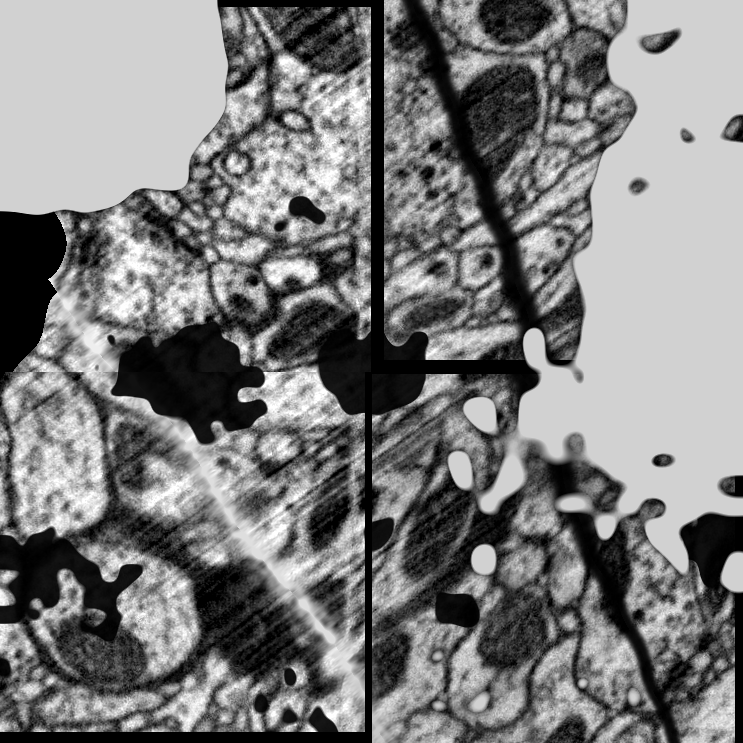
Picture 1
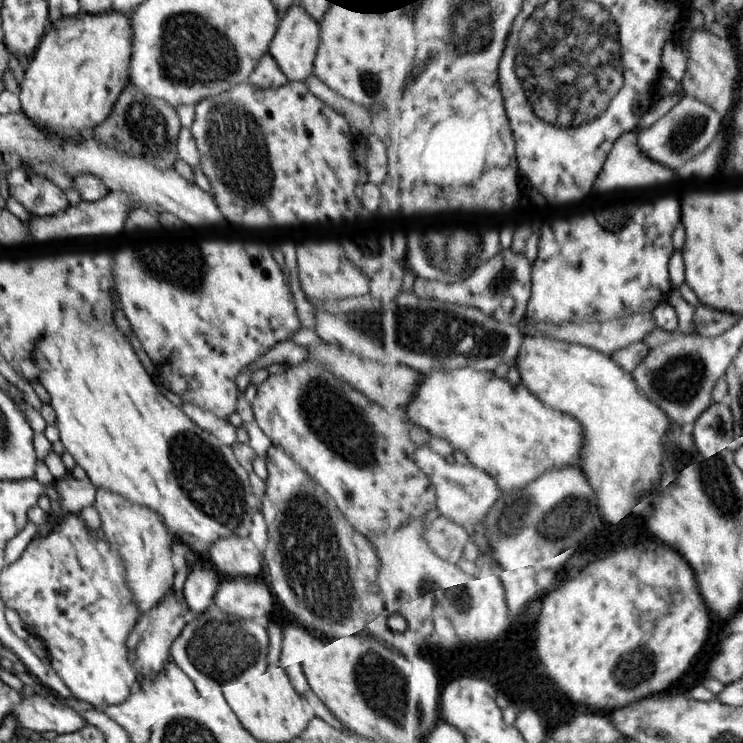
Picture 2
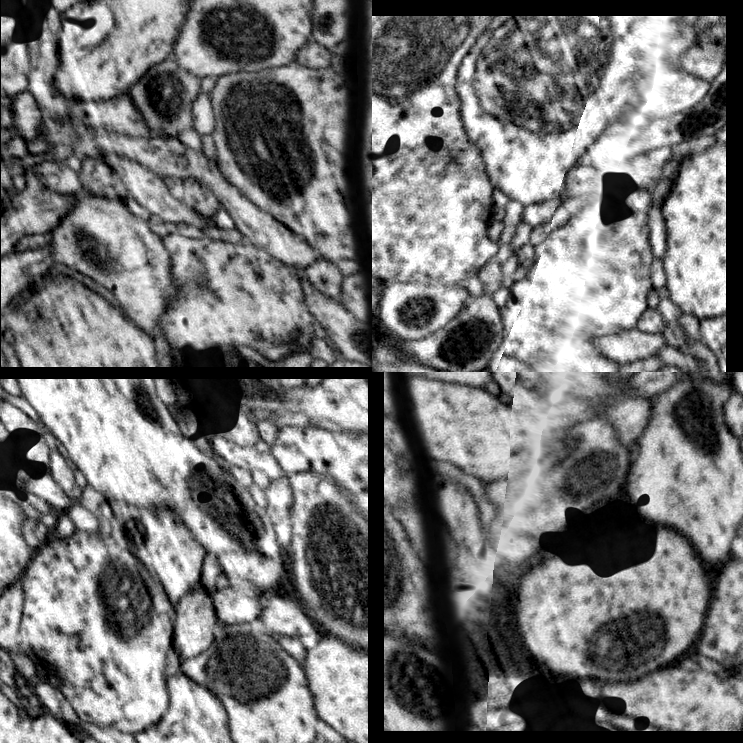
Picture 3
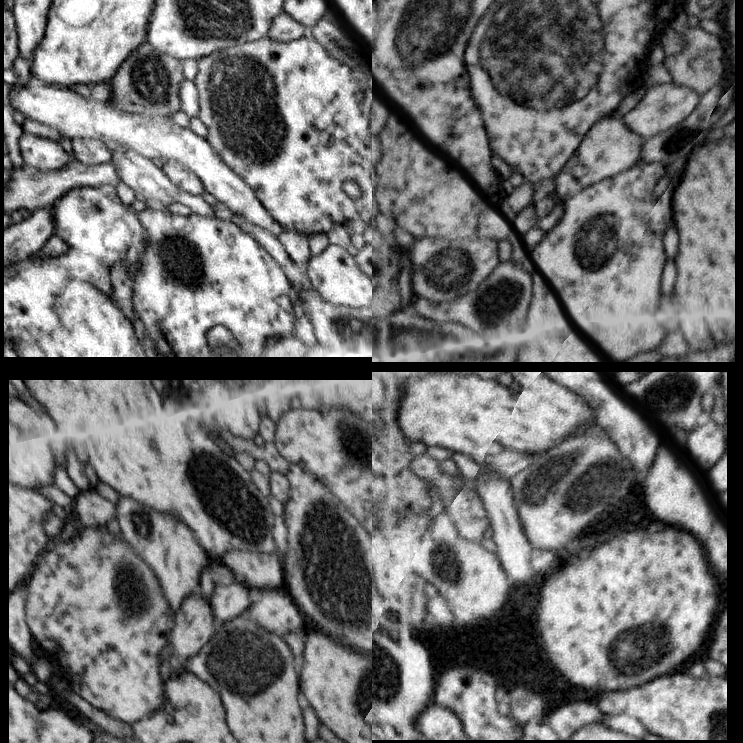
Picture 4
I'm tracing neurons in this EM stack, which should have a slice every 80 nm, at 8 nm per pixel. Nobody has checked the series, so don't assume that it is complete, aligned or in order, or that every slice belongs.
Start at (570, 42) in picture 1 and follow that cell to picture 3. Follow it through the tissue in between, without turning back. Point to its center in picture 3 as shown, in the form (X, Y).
(163, 96)

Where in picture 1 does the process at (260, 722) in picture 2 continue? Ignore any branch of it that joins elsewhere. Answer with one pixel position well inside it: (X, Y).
(488, 674)

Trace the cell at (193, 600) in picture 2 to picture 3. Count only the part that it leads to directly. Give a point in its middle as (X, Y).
(233, 608)

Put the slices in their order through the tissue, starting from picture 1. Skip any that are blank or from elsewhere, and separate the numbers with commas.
1, 3, 4, 2

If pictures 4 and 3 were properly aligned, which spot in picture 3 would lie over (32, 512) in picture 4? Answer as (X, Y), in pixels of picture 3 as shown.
(20, 524)

